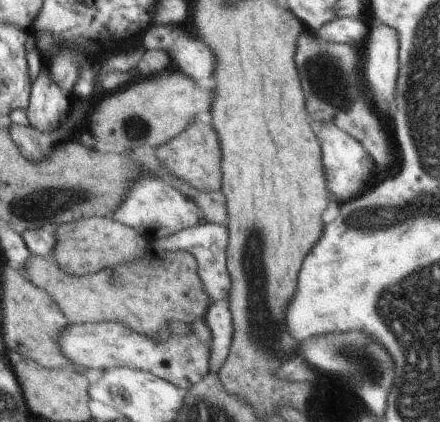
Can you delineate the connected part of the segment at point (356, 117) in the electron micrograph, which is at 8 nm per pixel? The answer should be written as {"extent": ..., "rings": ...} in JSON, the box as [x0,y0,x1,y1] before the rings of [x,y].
{"extent":[294,32,395,172],"rings":[[[303,32],[303,36],[299,36],[299,48],[294,58],[299,65],[306,111],[311,116],[311,122],[317,126],[330,122],[345,132],[351,132],[352,137],[363,140],[363,144],[371,148],[371,156],[377,162],[379,172],[389,168],[395,162],[393,150],[389,146],[389,134],[383,126],[383,120],[373,110],[369,96],[365,94],[365,84],[359,68],[359,50],[351,44],[329,42],[314,32]]]}

